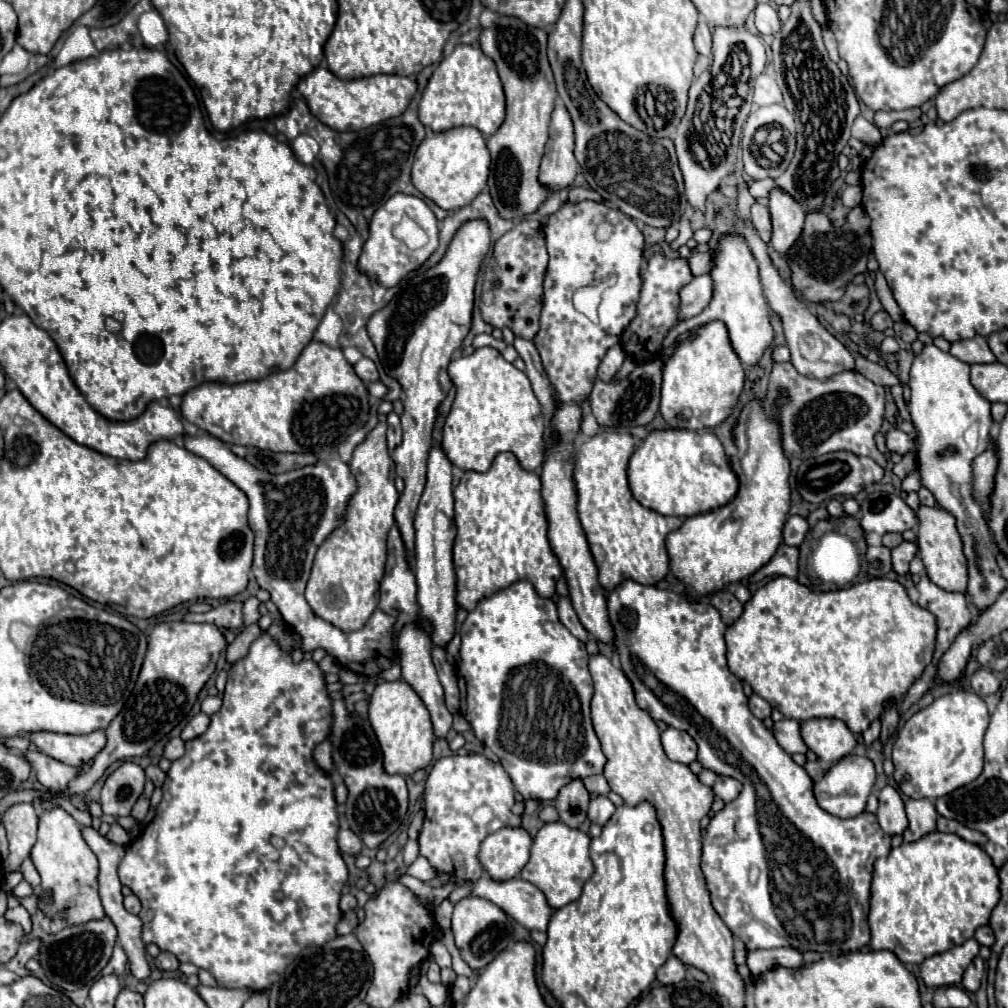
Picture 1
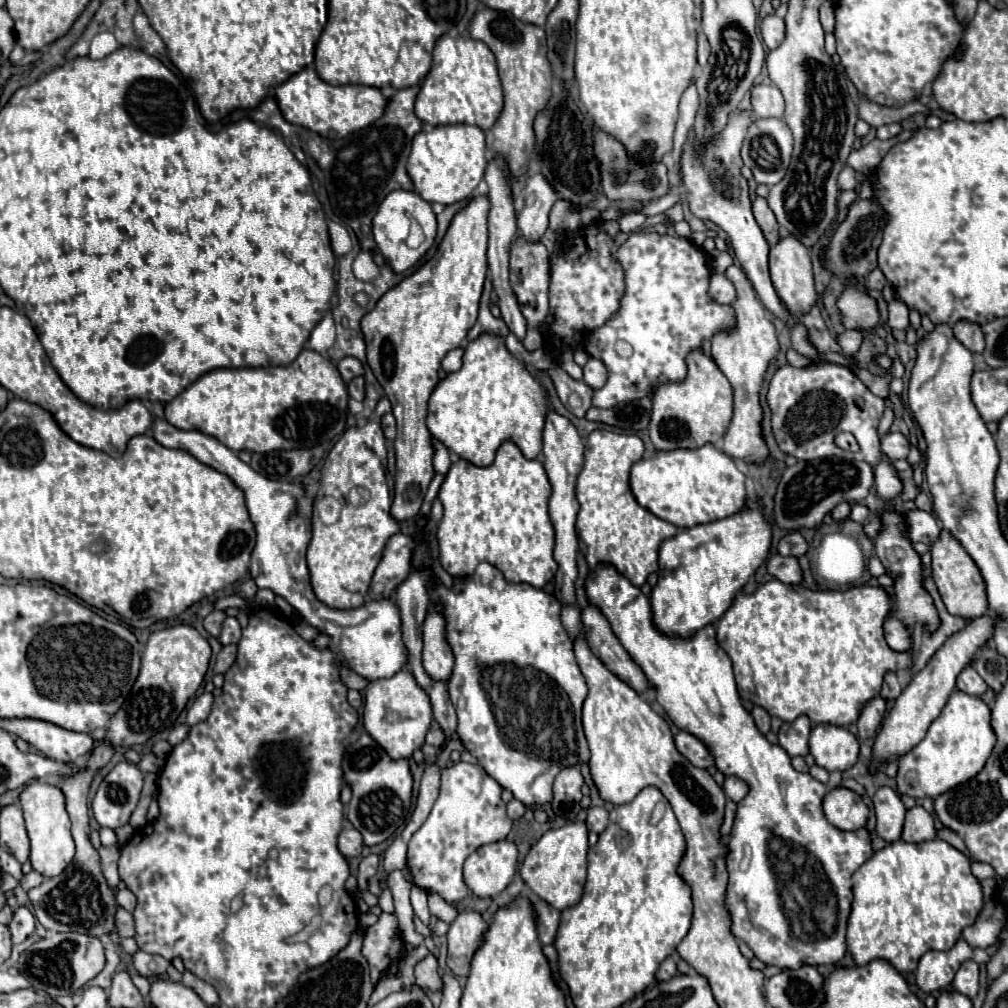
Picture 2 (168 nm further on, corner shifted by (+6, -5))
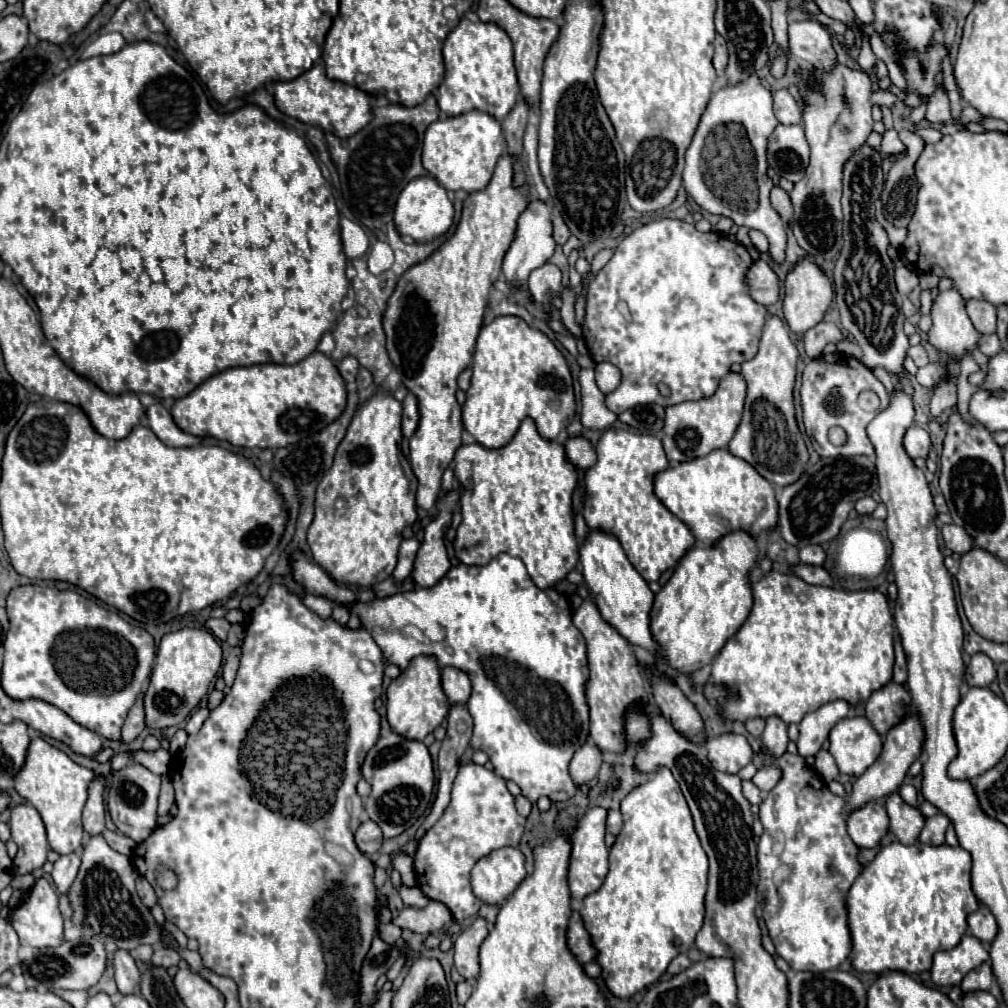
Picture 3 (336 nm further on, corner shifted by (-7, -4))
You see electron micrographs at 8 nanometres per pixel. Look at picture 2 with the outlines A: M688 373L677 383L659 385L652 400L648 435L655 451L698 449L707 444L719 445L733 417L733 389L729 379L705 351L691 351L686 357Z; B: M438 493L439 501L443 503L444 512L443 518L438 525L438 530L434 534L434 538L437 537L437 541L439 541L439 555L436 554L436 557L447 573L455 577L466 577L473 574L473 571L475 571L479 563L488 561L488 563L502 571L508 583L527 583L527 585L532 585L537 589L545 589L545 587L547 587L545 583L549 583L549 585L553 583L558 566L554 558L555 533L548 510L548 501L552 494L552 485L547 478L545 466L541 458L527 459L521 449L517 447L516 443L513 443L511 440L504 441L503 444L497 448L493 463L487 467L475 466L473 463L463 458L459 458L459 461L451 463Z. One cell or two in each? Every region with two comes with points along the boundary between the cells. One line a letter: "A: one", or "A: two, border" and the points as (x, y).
A: one
B: one

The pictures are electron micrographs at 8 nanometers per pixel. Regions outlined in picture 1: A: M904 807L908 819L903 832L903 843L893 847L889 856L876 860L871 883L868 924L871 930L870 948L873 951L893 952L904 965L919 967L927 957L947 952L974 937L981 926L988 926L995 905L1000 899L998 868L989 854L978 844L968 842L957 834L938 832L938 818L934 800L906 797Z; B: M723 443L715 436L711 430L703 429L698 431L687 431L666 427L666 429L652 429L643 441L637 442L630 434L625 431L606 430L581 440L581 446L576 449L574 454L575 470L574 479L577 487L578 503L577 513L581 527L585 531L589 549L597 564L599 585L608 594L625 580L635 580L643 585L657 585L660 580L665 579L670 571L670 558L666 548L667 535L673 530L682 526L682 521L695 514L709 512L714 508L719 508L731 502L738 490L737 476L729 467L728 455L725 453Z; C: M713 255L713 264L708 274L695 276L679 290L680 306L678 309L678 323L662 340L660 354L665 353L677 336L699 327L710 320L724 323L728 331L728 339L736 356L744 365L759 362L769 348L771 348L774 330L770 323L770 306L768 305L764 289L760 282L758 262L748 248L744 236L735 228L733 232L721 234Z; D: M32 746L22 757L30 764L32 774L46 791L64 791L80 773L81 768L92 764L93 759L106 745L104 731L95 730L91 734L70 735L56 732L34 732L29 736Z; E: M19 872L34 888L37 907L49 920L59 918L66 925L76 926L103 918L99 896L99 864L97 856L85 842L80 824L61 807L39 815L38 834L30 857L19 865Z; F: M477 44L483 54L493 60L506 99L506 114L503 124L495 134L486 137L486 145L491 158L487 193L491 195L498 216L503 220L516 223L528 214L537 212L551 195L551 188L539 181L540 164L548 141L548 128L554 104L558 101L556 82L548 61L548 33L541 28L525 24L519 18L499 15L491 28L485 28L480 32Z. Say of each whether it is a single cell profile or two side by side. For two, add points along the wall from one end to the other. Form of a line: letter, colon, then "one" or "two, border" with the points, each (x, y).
A: two, border (935, 830), (926, 833), (914, 841), (903, 842)
B: two, border (638, 443), (626, 465), (630, 493), (645, 507), (663, 515), (676, 515), (682, 520)
C: two, border (709, 273), (711, 278), (710, 300), (699, 313), (680, 321)
D: two, border (32, 747), (63, 763), (80, 768)
E: two, border (30, 857), (40, 880), (34, 888)
F: one

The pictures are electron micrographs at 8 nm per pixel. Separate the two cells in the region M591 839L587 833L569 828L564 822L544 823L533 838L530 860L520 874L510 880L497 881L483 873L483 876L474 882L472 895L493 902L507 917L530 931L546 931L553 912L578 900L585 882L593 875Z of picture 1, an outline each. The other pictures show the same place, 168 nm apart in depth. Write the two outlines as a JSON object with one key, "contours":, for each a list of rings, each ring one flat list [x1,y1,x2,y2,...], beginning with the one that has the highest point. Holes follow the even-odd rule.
{"contours":[[[564,822,544,823,533,838,530,860,519,876,543,892,551,910,563,908,581,897,585,882,594,872,590,857,591,837,580,829,569,828]],[[483,873,474,885,472,895,493,902,507,917,530,931,546,931,548,928,554,911,547,905,543,892,519,875,510,880,497,881]]]}

